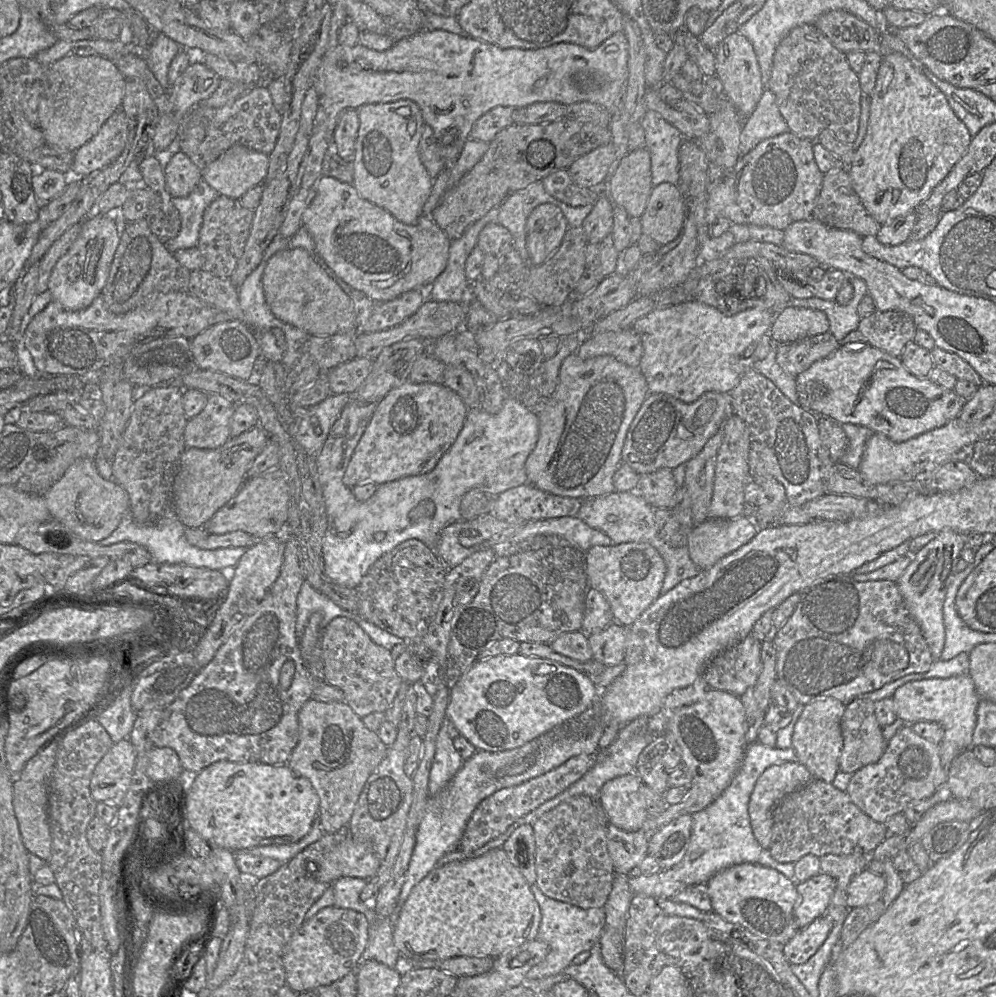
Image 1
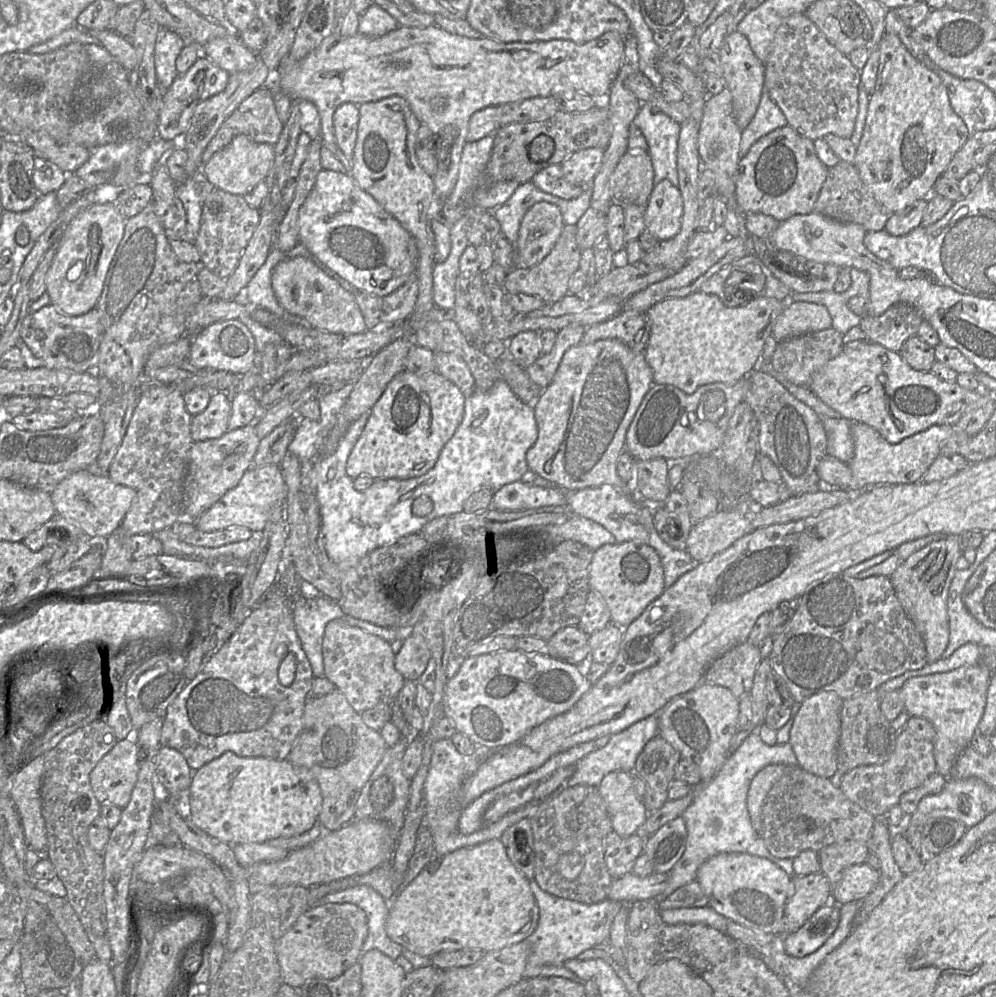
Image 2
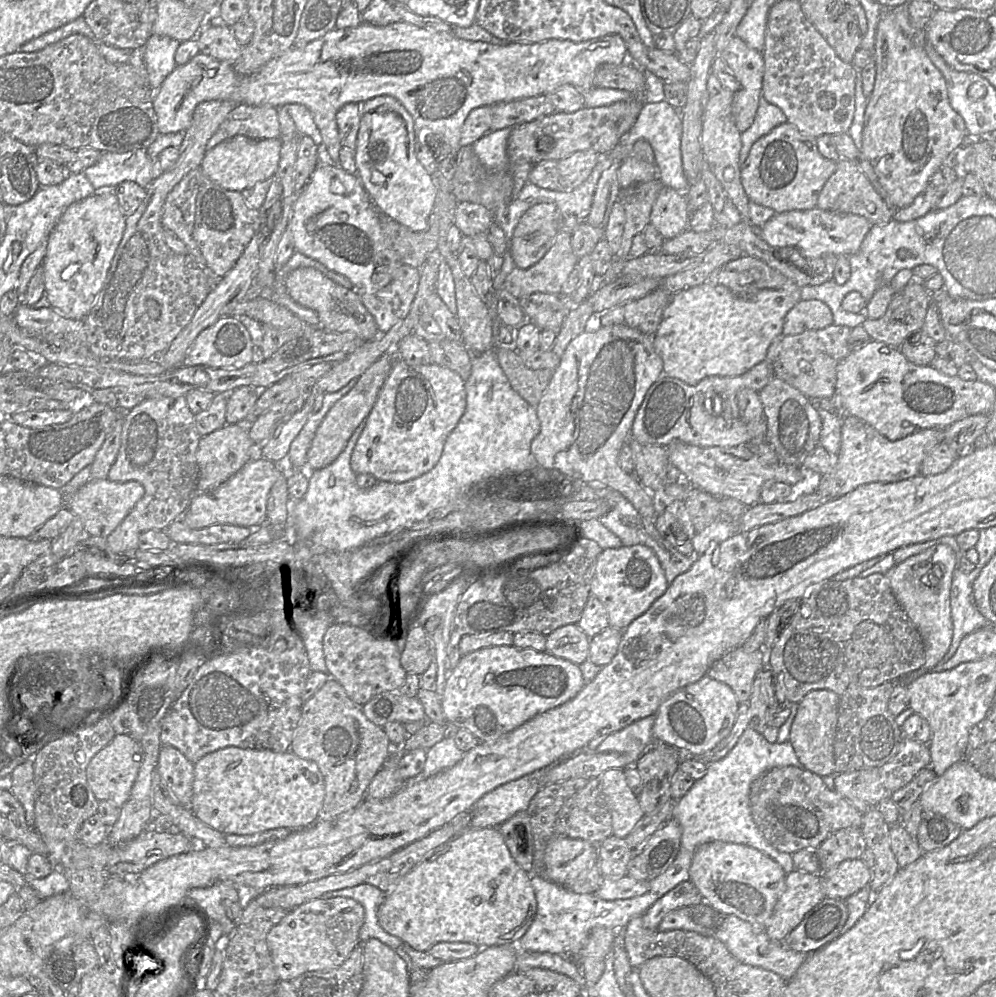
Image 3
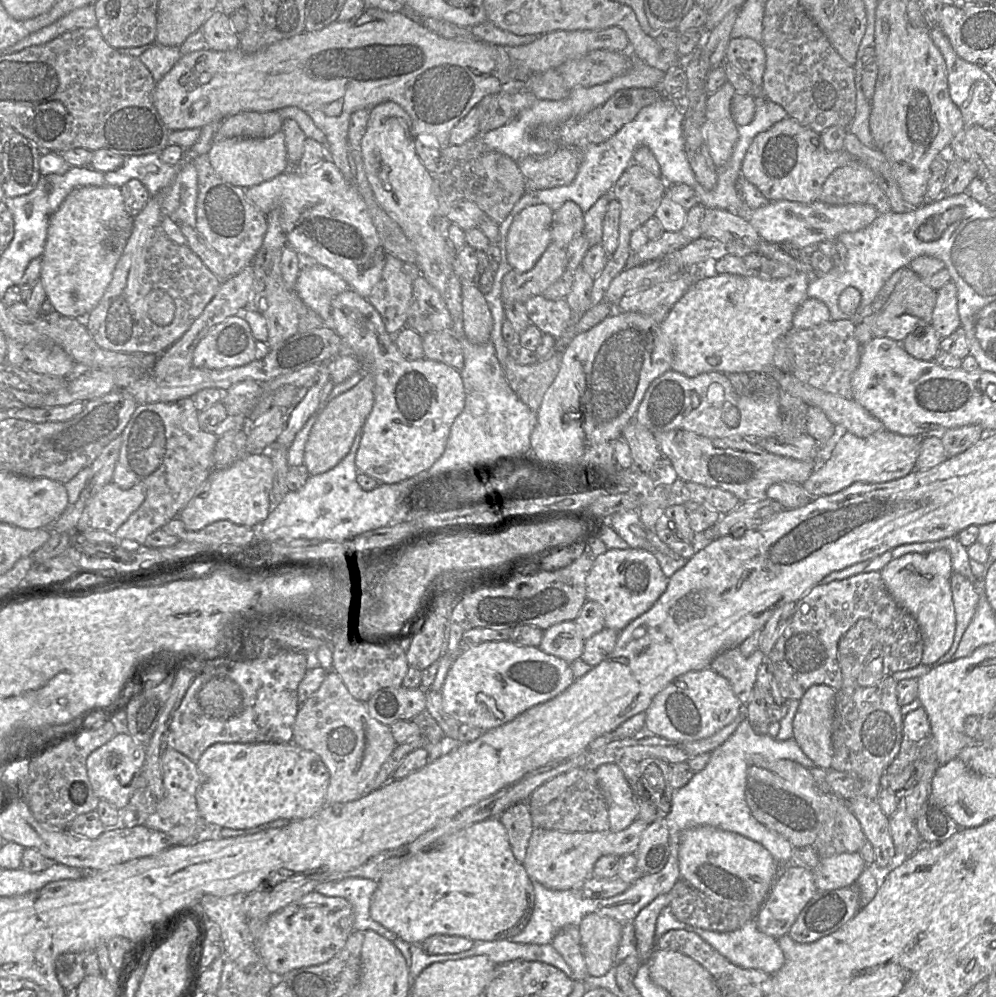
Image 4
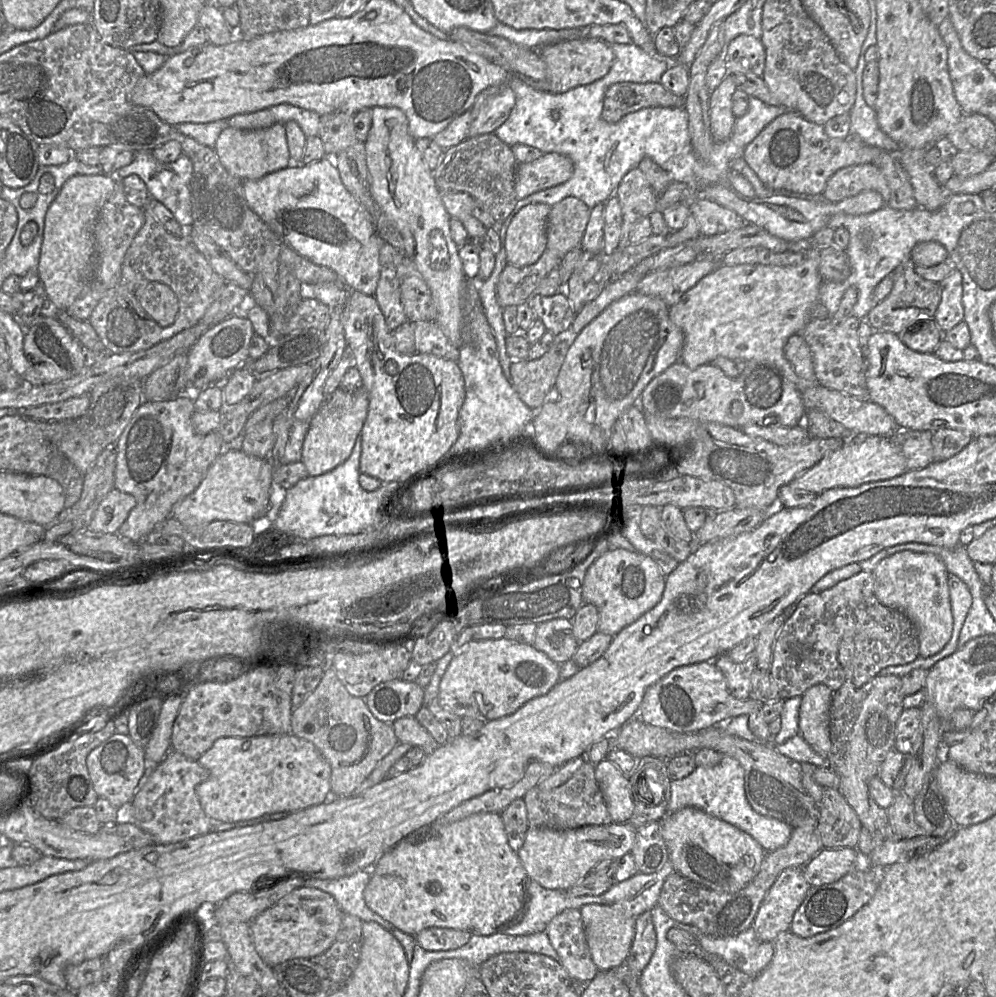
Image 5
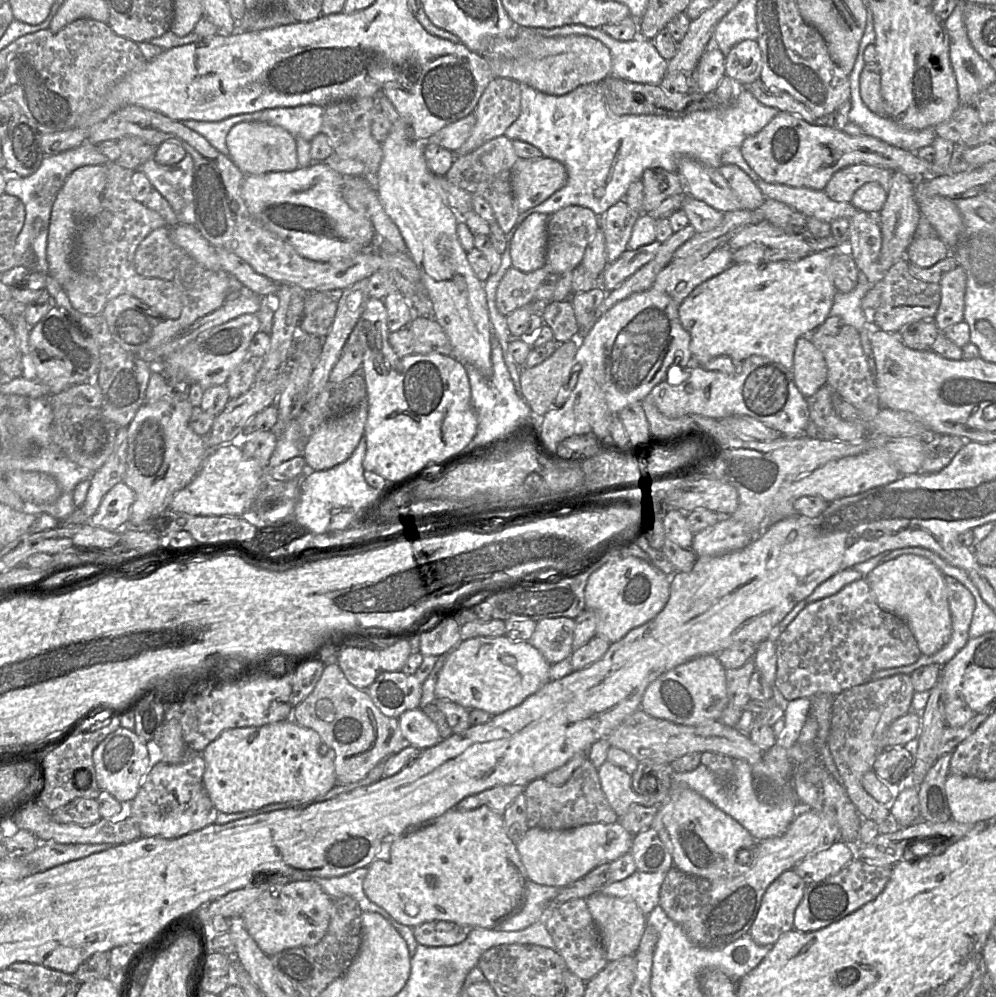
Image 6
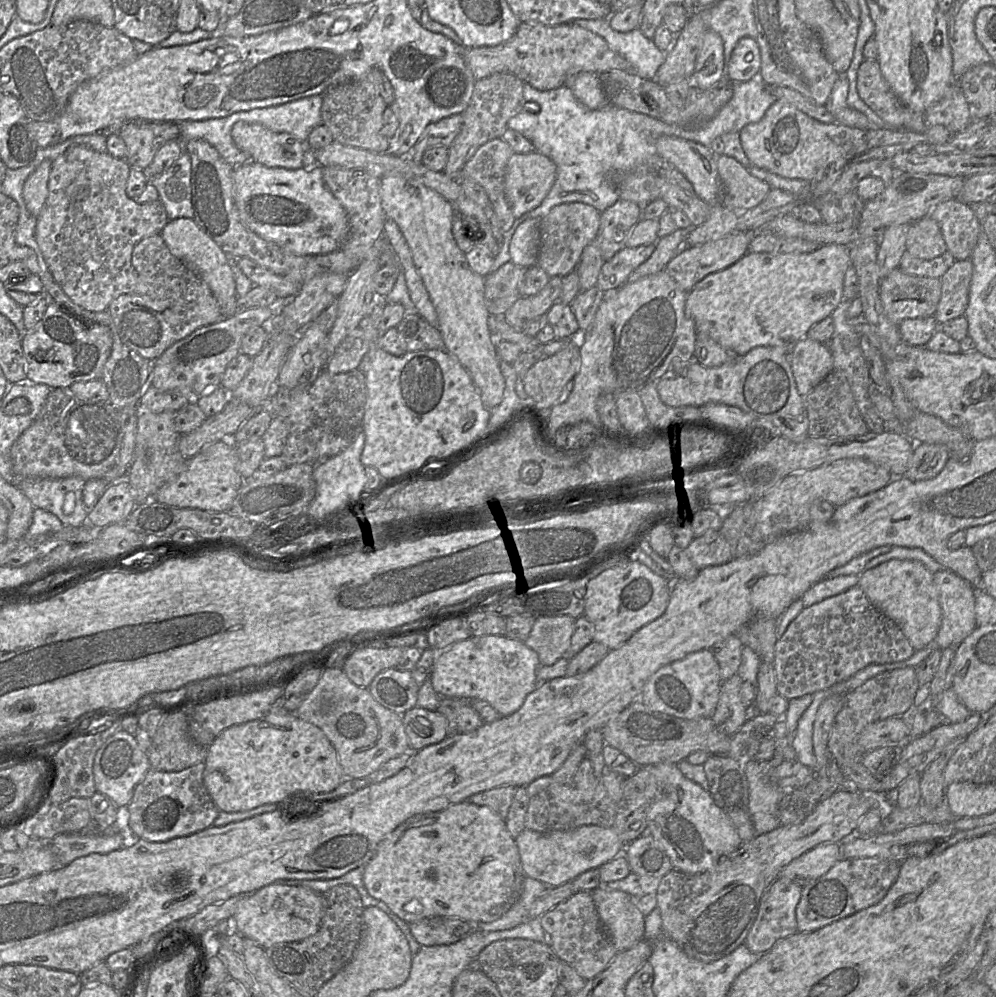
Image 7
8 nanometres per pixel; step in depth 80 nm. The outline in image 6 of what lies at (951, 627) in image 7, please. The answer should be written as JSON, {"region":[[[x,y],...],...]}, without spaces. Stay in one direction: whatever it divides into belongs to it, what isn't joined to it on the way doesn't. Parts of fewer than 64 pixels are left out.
{"region":[[[947,575],[945,583],[952,618],[952,634],[949,641],[933,655],[922,654],[916,662],[910,665],[890,668],[888,677],[900,673],[911,675],[918,668],[930,664],[942,667],[968,642],[969,628],[975,610],[975,599],[972,593],[955,578]]]}

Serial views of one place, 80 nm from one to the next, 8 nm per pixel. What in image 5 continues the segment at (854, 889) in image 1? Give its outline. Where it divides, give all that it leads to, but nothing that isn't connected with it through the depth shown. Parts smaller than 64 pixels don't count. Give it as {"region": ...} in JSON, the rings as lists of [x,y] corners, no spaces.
{"region":[[[822,848],[803,867],[803,873],[810,886],[821,886],[838,881],[855,868],[855,848]]]}

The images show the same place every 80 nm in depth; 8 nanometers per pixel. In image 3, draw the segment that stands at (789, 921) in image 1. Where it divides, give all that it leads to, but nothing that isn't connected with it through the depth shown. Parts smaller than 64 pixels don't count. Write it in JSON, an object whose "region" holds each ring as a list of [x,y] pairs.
{"region":[[[712,841],[700,845],[692,858],[689,880],[698,888],[704,902],[716,911],[734,915],[754,926],[764,927],[785,889],[786,873],[781,866],[761,851],[744,844]]]}

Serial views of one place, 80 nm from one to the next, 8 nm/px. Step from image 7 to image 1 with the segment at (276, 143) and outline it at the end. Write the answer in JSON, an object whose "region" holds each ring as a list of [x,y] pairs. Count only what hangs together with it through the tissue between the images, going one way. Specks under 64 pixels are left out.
{"region":[[[235,144],[201,170],[204,180],[219,194],[240,199],[251,188],[263,184],[269,155]]]}

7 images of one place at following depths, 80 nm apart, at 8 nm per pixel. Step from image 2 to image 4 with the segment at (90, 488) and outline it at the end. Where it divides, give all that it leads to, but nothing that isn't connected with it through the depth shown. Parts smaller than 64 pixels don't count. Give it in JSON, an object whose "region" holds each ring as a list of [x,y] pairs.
{"region":[[[114,483],[106,484],[87,505],[89,525],[93,530],[115,534],[146,497],[146,488],[135,485],[122,489]]]}

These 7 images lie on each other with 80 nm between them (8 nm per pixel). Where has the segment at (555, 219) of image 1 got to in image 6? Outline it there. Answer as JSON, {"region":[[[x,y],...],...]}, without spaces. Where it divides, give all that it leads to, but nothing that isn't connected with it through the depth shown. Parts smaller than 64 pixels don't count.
{"region":[[[533,213],[518,226],[510,245],[511,264],[514,268],[530,272],[546,264],[549,216]]]}

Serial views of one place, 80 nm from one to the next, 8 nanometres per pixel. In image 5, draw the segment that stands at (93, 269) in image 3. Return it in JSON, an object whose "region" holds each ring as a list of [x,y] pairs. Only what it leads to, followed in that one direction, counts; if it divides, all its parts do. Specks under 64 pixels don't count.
{"region":[[[78,174],[64,183],[47,211],[38,274],[47,298],[58,311],[67,311],[92,278],[94,226],[102,206],[116,188],[112,174]]]}

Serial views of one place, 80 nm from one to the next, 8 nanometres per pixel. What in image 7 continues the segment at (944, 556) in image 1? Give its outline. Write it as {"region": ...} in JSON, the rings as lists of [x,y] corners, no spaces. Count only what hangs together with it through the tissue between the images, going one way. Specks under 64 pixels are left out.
{"region":[[[892,559],[860,575],[859,586],[872,604],[893,620],[918,651],[932,642],[940,629],[942,609],[934,573],[913,560]]]}

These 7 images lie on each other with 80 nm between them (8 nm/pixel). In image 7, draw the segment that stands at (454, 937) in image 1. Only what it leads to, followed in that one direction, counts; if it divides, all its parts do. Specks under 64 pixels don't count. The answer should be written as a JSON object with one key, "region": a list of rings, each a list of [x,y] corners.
{"region":[[[465,800],[442,811],[414,815],[387,834],[378,844],[372,859],[364,866],[363,884],[370,896],[384,902],[394,914],[407,923],[433,916],[444,916],[477,925],[499,919],[518,901],[522,895],[524,877],[517,845],[507,831],[504,820],[489,807],[478,806]]]}

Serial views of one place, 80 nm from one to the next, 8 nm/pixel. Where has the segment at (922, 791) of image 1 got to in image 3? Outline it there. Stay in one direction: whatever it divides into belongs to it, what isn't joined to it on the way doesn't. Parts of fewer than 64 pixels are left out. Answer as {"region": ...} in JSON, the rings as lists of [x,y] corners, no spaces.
{"region":[[[902,733],[902,739],[899,744],[899,751],[890,761],[878,767],[836,774],[834,778],[834,790],[842,795],[860,813],[863,814],[872,808],[878,807],[878,804],[881,800],[891,798],[897,790],[908,784],[921,769],[930,766],[930,763],[931,756],[928,744],[904,737]]]}

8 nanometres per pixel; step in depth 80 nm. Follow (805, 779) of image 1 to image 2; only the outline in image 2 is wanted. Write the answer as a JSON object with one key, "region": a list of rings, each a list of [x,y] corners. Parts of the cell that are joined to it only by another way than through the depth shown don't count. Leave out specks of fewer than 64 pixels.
{"region":[[[770,764],[760,770],[753,778],[747,797],[747,806],[754,829],[762,836],[762,806],[773,787],[787,770],[784,764]]]}

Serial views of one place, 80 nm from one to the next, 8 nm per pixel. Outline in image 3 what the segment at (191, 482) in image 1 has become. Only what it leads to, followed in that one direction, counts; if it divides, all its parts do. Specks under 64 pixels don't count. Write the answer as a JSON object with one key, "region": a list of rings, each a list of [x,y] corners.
{"region":[[[226,424],[223,428],[200,438],[196,452],[199,467],[196,493],[215,490],[236,474],[254,455],[258,455],[258,446],[250,438],[248,430],[249,424]]]}

